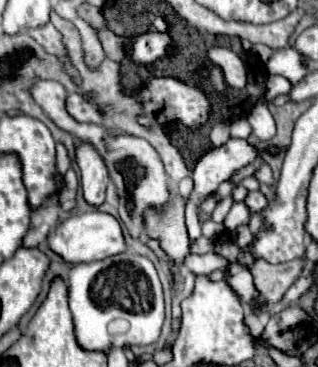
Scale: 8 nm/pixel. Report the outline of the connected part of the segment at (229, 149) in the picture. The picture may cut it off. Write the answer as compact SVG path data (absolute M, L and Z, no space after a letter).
M230 137L224 145L210 149L208 153L204 153L204 155L196 161L196 165L194 165L194 169L192 169L194 189L185 207L185 223L192 241L202 235L201 223L198 219L198 207L200 203L202 203L210 193L214 193L222 181L230 179L230 175L232 175L236 169L242 169L244 165L252 163L252 161L256 159L256 155L258 155L256 149L252 149L244 139L234 139L234 137Z

